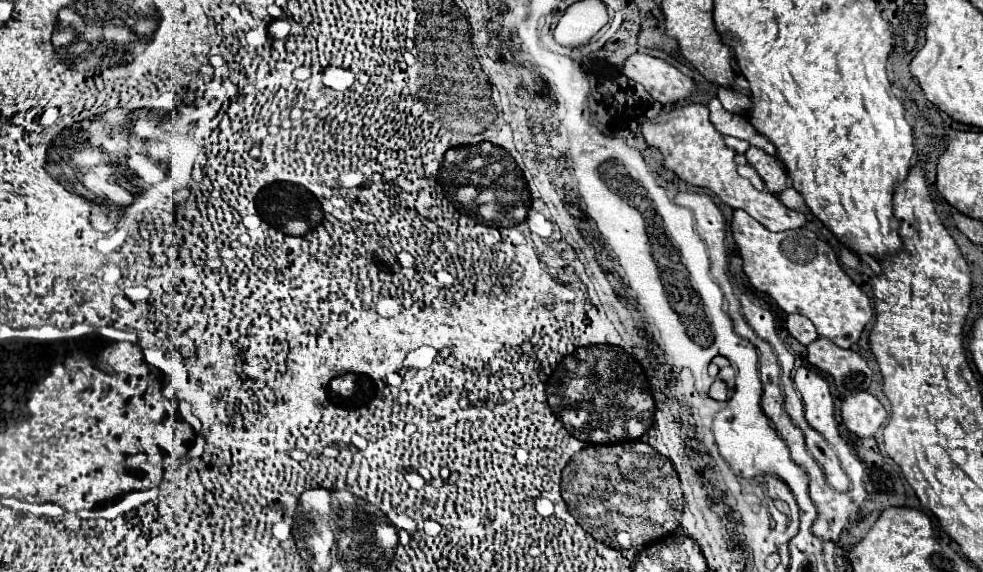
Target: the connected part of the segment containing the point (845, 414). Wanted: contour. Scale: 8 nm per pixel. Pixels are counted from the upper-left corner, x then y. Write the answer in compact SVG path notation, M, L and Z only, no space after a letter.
M861 391L843 401L841 407L843 423L857 437L873 437L877 429L885 423L887 411L871 393Z

